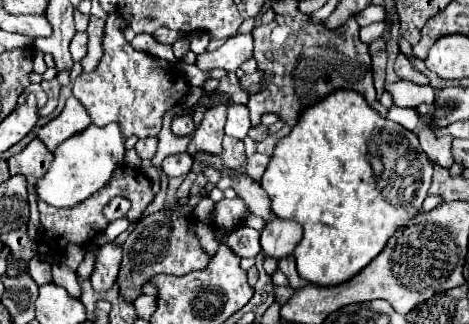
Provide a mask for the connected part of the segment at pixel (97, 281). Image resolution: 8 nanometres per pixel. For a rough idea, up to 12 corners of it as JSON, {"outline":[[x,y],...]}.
{"outline":[[121,246],[99,248],[91,286],[111,290],[121,264]]}

